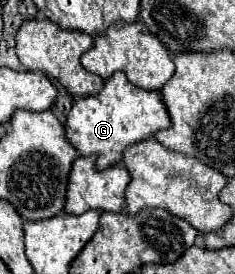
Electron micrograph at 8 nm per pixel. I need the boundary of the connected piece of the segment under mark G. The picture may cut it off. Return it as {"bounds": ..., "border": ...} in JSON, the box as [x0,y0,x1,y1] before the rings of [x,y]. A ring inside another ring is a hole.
{"bounds":[65,71,169,169],"border":[[[117,71],[103,81],[103,89],[97,95],[77,99],[67,113],[65,139],[79,151],[81,157],[97,155],[95,167],[105,169],[121,161],[121,153],[127,145],[153,137],[157,129],[169,127],[169,115],[161,105],[157,91],[137,89],[129,85],[125,73]]]}

